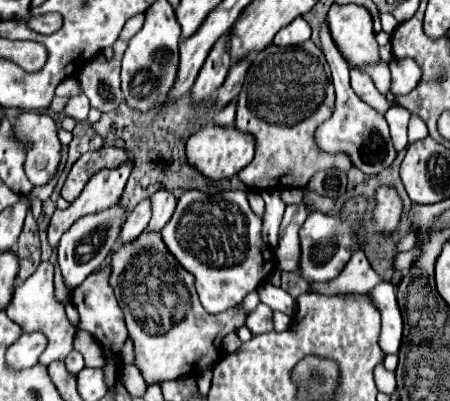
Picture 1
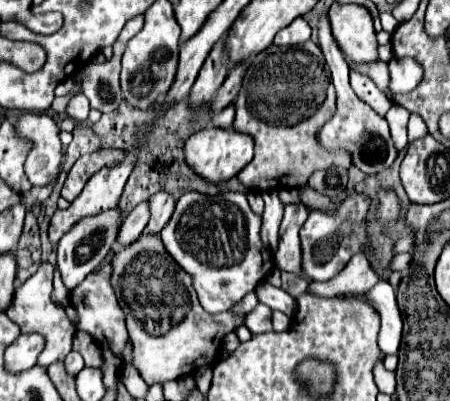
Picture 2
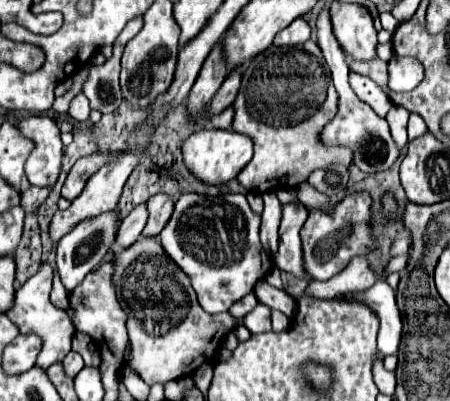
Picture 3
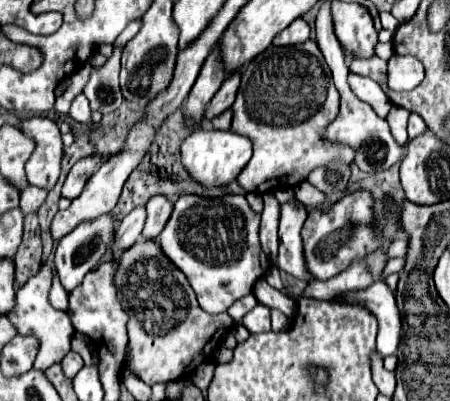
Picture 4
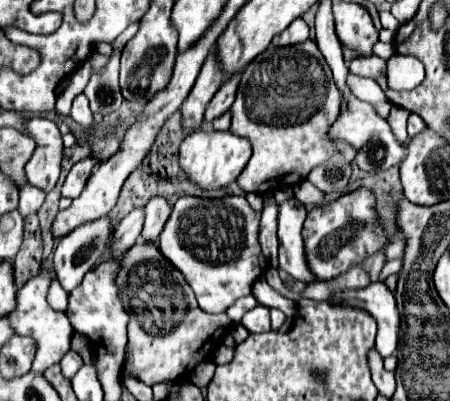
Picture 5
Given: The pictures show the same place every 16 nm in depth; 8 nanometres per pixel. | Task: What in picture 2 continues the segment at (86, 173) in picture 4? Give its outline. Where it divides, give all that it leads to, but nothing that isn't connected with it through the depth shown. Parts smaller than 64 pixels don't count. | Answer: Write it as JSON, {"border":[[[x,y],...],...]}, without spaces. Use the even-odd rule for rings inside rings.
{"border":[[[96,150],[92,154],[78,158],[76,164],[72,166],[72,170],[68,172],[66,182],[64,182],[62,198],[66,198],[68,202],[78,198],[84,184],[90,180],[92,174],[96,174],[102,166],[108,166],[108,164],[122,160],[122,156],[124,156],[124,150]]]}

